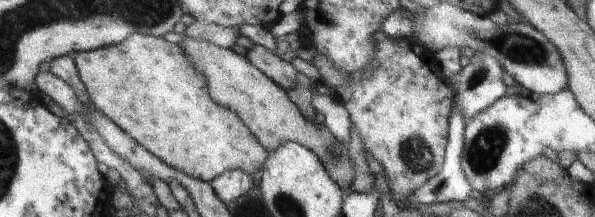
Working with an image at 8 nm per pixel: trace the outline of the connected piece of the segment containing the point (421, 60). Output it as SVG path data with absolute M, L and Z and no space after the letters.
M387 36L378 42L374 71L370 69L368 73L360 75L340 73L339 66L332 63L328 57L320 55L318 51L304 52L304 56L319 71L320 83L335 87L333 97L336 97L350 113L350 119L354 121L353 126L360 131L358 134L363 143L364 153L369 152L383 167L392 193L406 197L414 189L422 187L430 177L440 173L448 142L453 93L443 76L437 53L426 49L412 37L395 39Z

